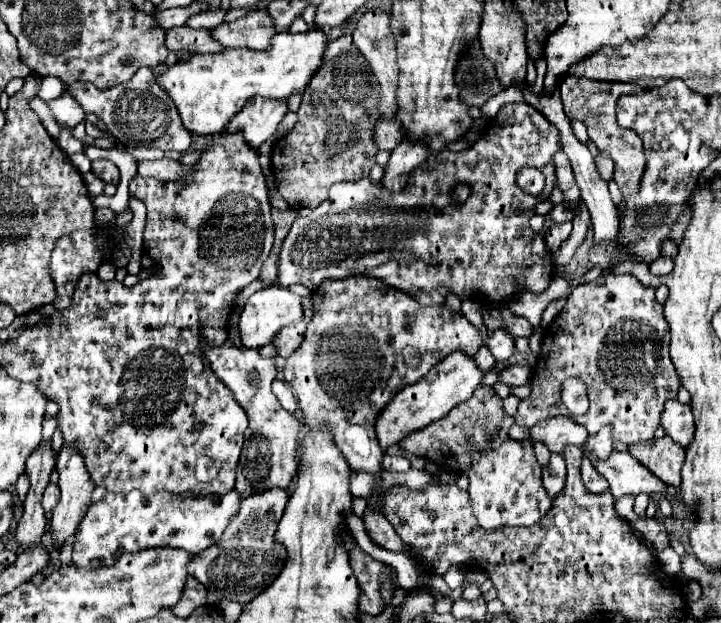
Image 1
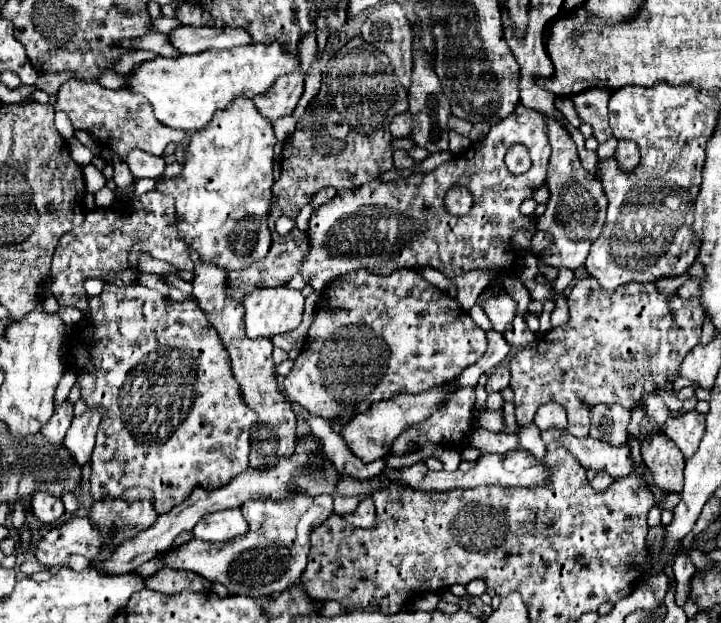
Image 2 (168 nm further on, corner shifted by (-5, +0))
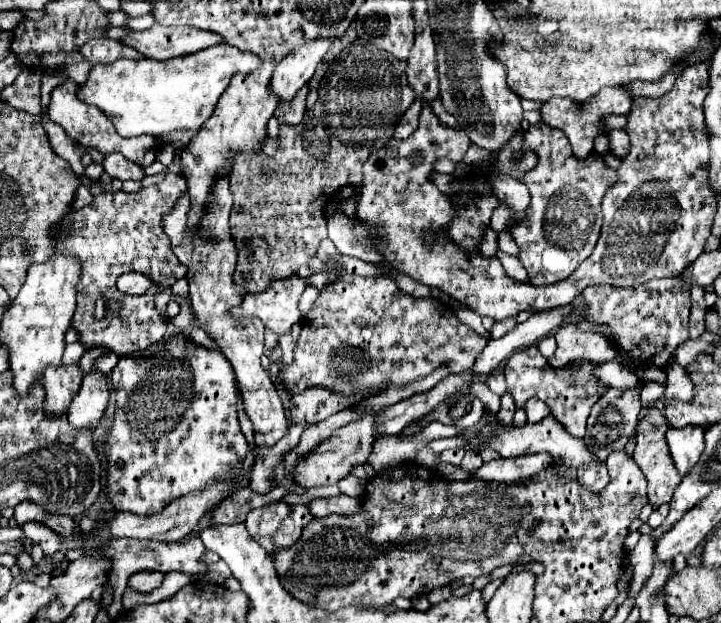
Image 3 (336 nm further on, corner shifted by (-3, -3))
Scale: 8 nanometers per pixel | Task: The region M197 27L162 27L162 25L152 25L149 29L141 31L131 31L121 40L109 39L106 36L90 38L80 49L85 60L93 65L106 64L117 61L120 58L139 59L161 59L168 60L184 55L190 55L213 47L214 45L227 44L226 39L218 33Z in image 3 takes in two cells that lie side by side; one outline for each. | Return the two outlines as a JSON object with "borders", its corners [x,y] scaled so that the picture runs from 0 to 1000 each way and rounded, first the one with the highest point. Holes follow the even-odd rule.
{"borders":[[[[211,40],[207,47],[182,50],[168,66],[201,93],[223,96],[254,91],[297,72],[315,71],[313,63],[302,53],[272,45]]],[[[147,58],[125,61],[111,79],[111,85],[129,104],[154,101],[166,93],[201,95],[198,87],[193,87],[168,64],[151,63]]]]}

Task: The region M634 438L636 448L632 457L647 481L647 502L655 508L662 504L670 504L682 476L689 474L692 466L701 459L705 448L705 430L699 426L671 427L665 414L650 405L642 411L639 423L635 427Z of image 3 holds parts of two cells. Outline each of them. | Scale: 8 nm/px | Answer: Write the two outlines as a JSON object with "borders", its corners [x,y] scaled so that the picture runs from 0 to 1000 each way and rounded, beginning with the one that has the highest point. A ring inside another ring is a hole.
{"borders":[[[[903,650],[890,660],[886,679],[881,685],[882,719],[877,734],[885,751],[890,754],[897,772],[897,806],[908,815],[918,812],[918,809],[929,809],[935,787],[938,787],[946,770],[946,764],[942,762],[940,754],[935,748],[922,703],[926,685],[928,681],[922,665]]],[[[969,684],[926,685],[922,703],[942,762],[956,761],[978,719],[978,690]]]]}

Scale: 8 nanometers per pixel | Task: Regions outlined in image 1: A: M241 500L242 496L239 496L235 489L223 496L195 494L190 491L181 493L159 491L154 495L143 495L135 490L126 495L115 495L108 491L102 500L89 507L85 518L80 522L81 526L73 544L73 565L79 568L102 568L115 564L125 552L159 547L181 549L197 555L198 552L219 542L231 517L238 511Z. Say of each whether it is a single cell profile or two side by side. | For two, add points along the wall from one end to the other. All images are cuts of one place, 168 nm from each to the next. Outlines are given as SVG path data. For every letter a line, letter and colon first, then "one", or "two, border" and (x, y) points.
A: one

